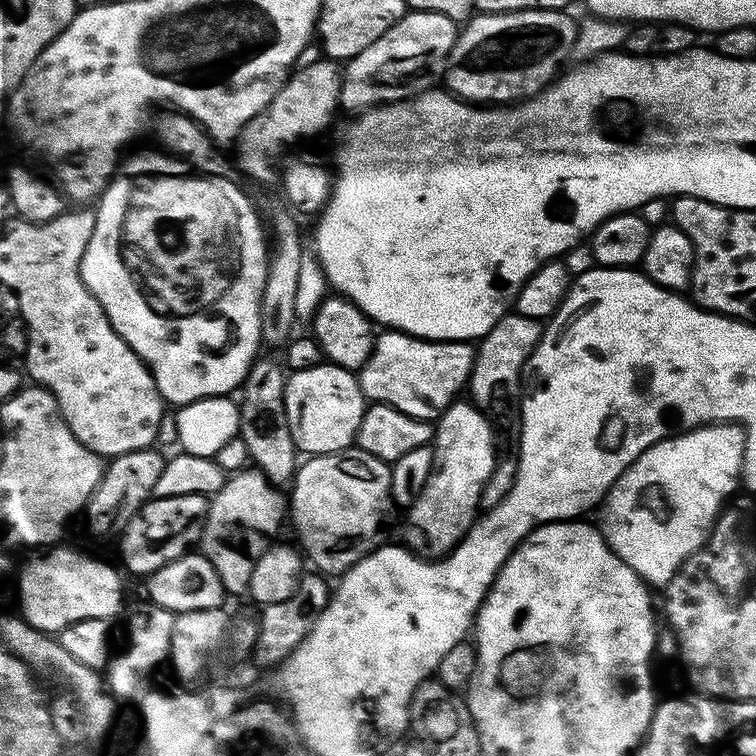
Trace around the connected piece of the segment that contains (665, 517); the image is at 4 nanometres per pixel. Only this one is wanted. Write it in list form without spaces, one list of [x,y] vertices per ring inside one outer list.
[[[706,424],[650,446],[621,474],[603,501],[602,531],[609,546],[643,577],[645,584],[668,584],[684,559],[708,539],[722,509],[733,499],[736,484],[738,488],[741,483],[743,466],[744,434],[734,424]]]

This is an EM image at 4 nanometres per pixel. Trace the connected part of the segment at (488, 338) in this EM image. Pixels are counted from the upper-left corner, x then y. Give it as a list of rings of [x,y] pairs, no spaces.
[[[505,314],[487,334],[479,341],[476,348],[476,361],[472,367],[471,403],[489,417],[504,420],[513,415],[514,401],[522,384],[522,373],[528,358],[536,348],[542,331],[541,321],[515,314]]]

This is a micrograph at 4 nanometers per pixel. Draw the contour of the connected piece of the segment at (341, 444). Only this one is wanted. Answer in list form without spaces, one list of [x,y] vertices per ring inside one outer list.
[[[321,362],[310,370],[292,372],[284,385],[285,418],[288,420],[289,432],[295,447],[301,453],[304,451],[304,454],[327,456],[330,452],[343,452],[351,449],[356,439],[358,426],[362,422],[365,407],[366,401],[359,379],[336,364]]]

